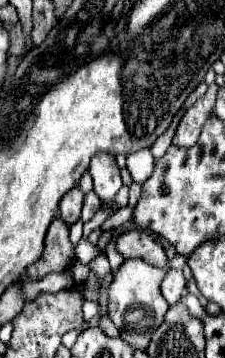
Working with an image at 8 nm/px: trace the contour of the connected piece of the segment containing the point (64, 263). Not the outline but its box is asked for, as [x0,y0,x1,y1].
[28,217,74,279]

